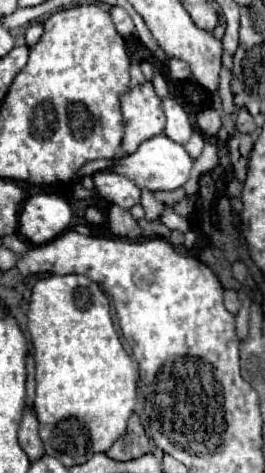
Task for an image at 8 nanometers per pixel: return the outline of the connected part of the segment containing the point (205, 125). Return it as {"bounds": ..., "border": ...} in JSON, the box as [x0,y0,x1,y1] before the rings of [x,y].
{"bounds":[197,110,221,136],"border":[[[203,110],[197,114],[197,126],[205,136],[217,136],[221,128],[221,116],[217,110]]]}

